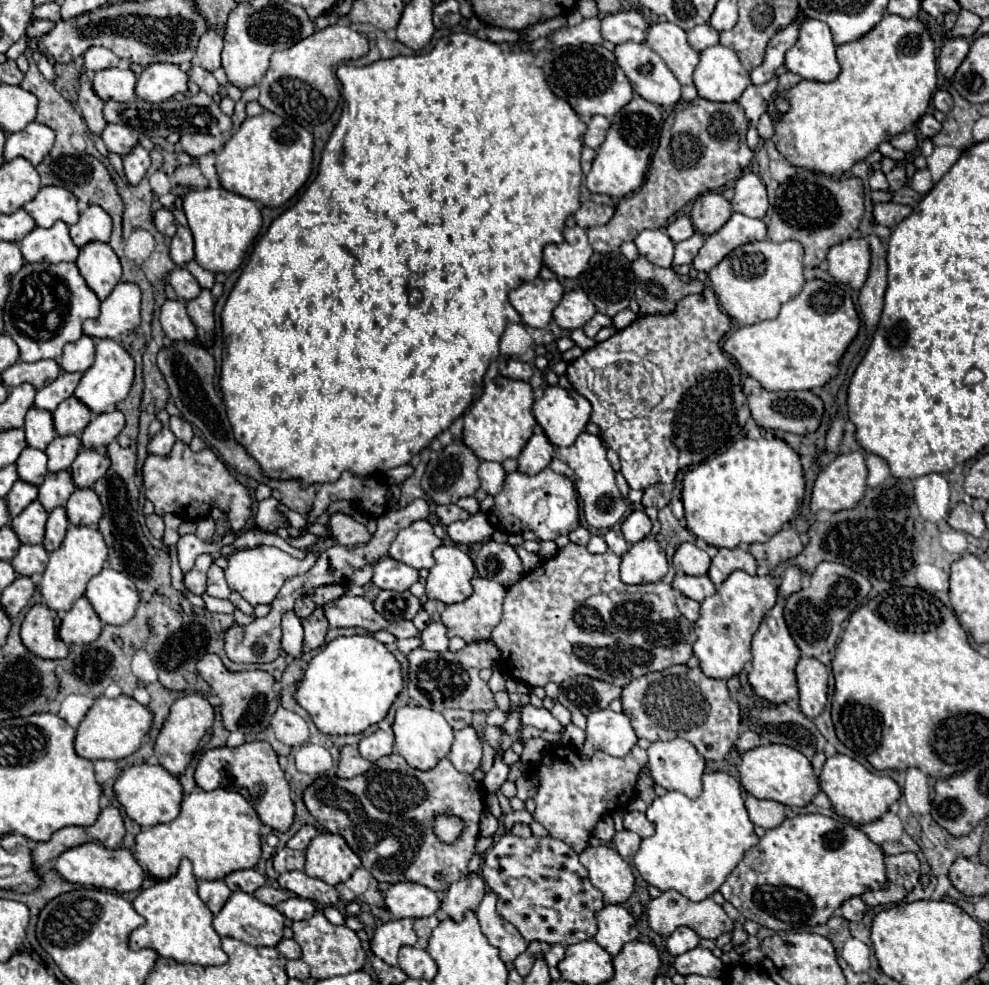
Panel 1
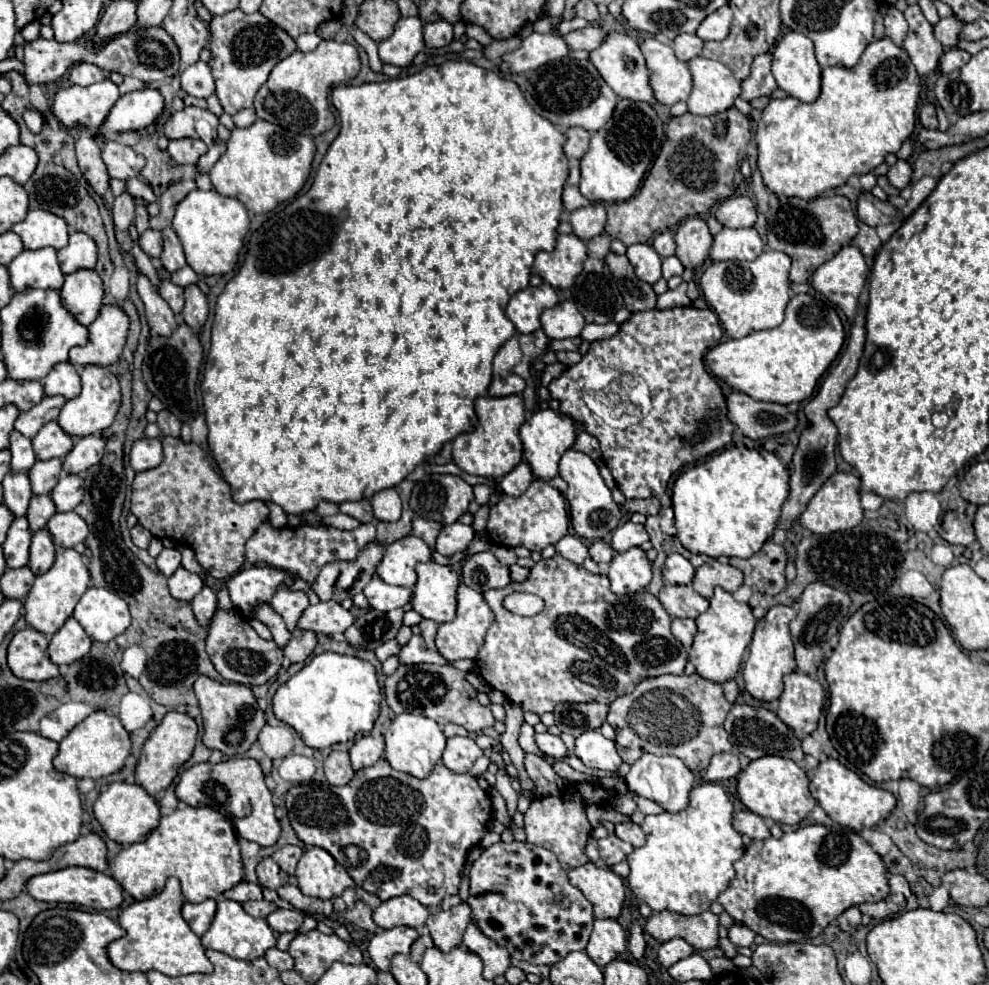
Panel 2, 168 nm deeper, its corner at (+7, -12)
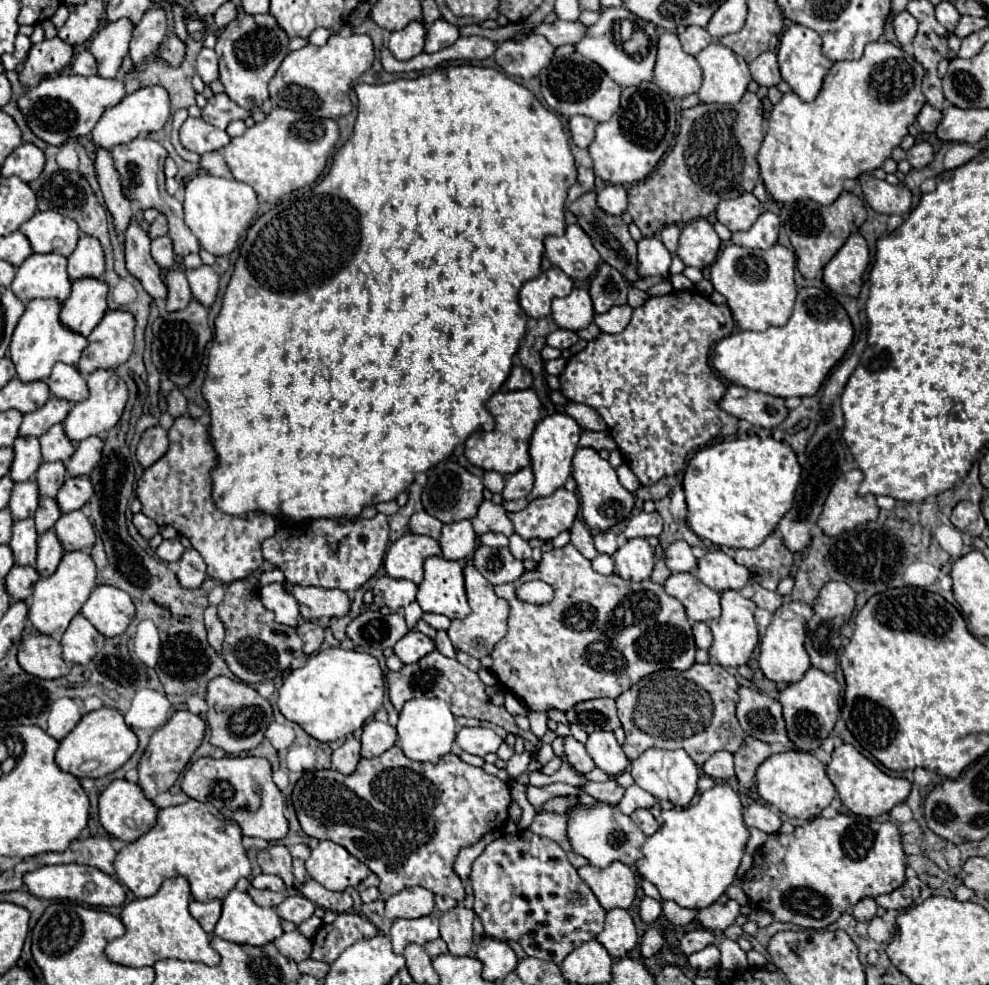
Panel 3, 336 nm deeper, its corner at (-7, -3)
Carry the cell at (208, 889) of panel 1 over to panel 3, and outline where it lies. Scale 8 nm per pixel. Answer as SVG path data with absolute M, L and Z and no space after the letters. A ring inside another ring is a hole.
M213 899L209 903L199 903L199 901L191 901L189 903L189 913L191 917L203 927L205 933L213 933L219 917L221 917L221 901Z

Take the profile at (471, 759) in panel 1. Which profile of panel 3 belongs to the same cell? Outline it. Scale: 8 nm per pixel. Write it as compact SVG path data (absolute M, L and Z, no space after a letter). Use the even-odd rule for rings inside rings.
M463 727L459 729L455 741L459 749L473 755L481 755L481 757L487 753L495 753L499 745L503 743L503 739L487 727Z

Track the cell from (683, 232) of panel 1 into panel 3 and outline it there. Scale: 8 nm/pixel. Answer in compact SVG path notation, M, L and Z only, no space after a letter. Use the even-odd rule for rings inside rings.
M669 225L669 227L665 227L663 231L661 231L661 243L667 247L667 251L669 253L675 253L677 251L677 243L679 243L679 227L677 225Z

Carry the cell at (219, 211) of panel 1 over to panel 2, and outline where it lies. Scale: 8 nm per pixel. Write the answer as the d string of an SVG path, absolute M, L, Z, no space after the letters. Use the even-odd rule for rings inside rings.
M193 190L175 208L173 228L183 244L187 264L203 276L221 276L231 272L239 262L245 234L249 230L249 214L235 198L225 198L215 190Z

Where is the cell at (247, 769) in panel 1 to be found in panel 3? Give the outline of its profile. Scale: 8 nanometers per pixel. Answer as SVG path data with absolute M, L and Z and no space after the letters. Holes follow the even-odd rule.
M223 757L197 759L181 781L183 793L195 801L211 803L225 819L235 821L245 837L261 837L265 841L279 841L287 835L289 825L283 817L285 799L271 779L271 765L263 757Z

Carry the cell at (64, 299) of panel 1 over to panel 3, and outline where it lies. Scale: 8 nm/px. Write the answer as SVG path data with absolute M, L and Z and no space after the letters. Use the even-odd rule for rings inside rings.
M33 299L27 303L25 313L15 327L15 333L13 333L13 339L9 345L9 357L15 363L17 377L23 383L47 379L47 375L51 375L51 369L57 361L77 365L81 351L87 347L85 337L81 337L61 325L59 309L61 309L61 305L53 299Z

